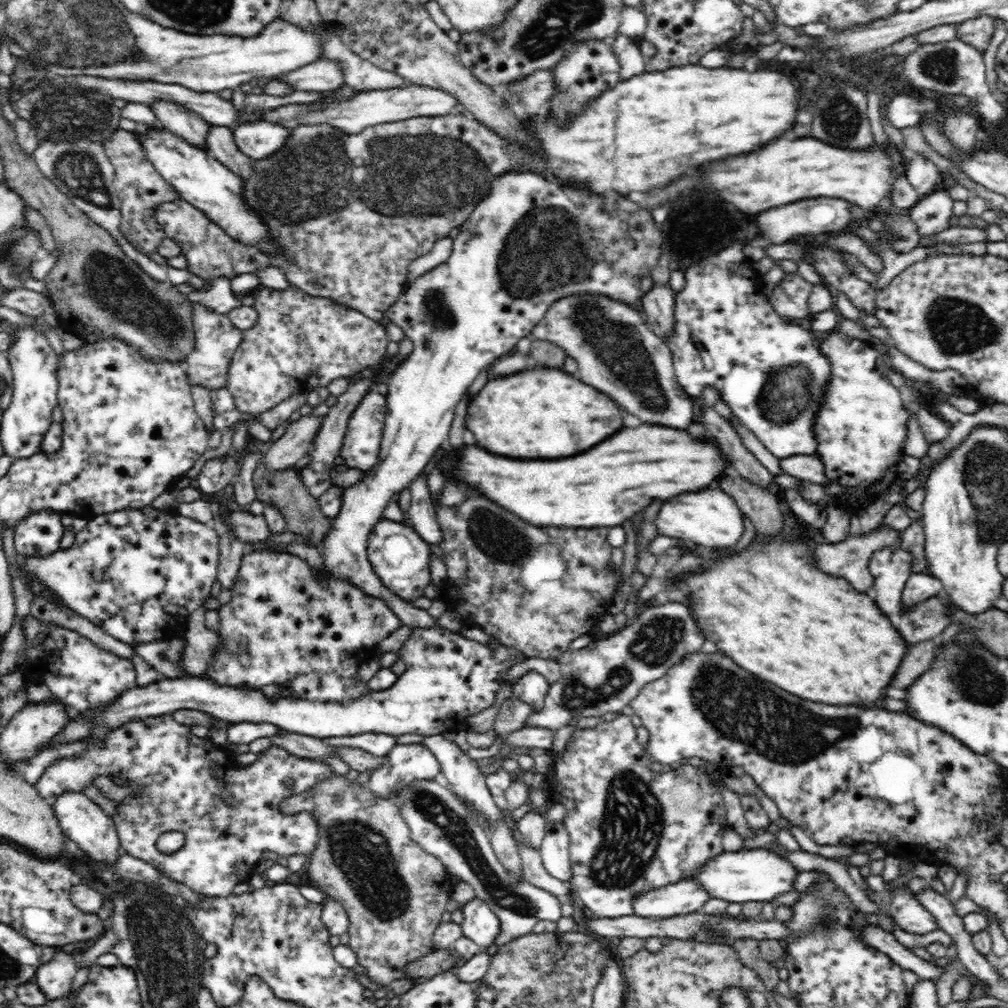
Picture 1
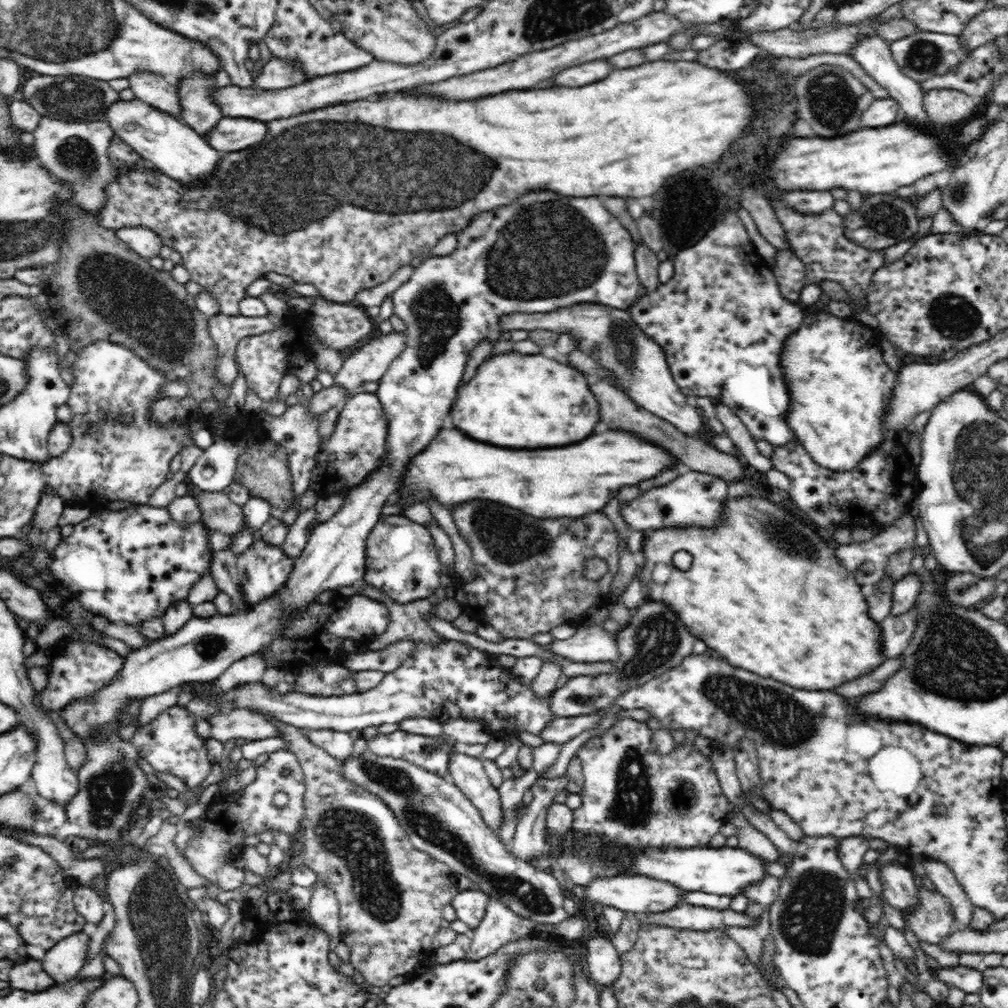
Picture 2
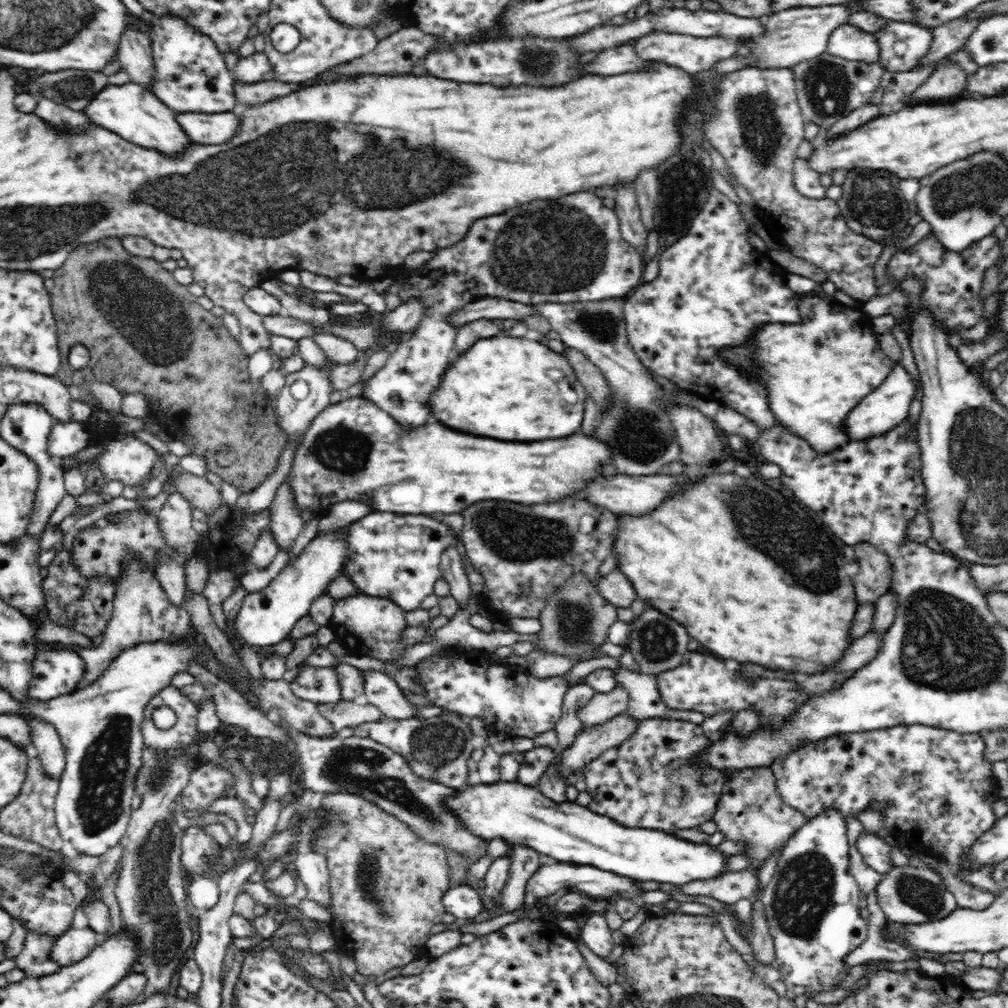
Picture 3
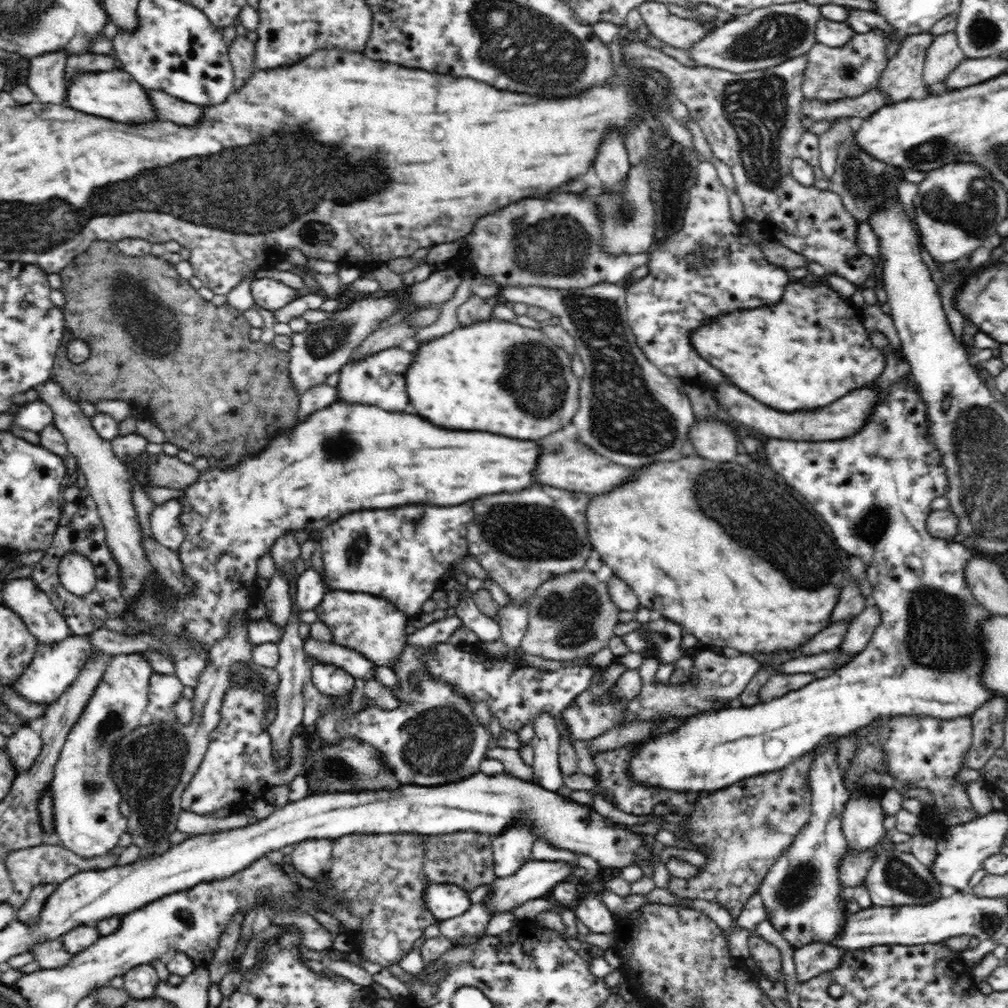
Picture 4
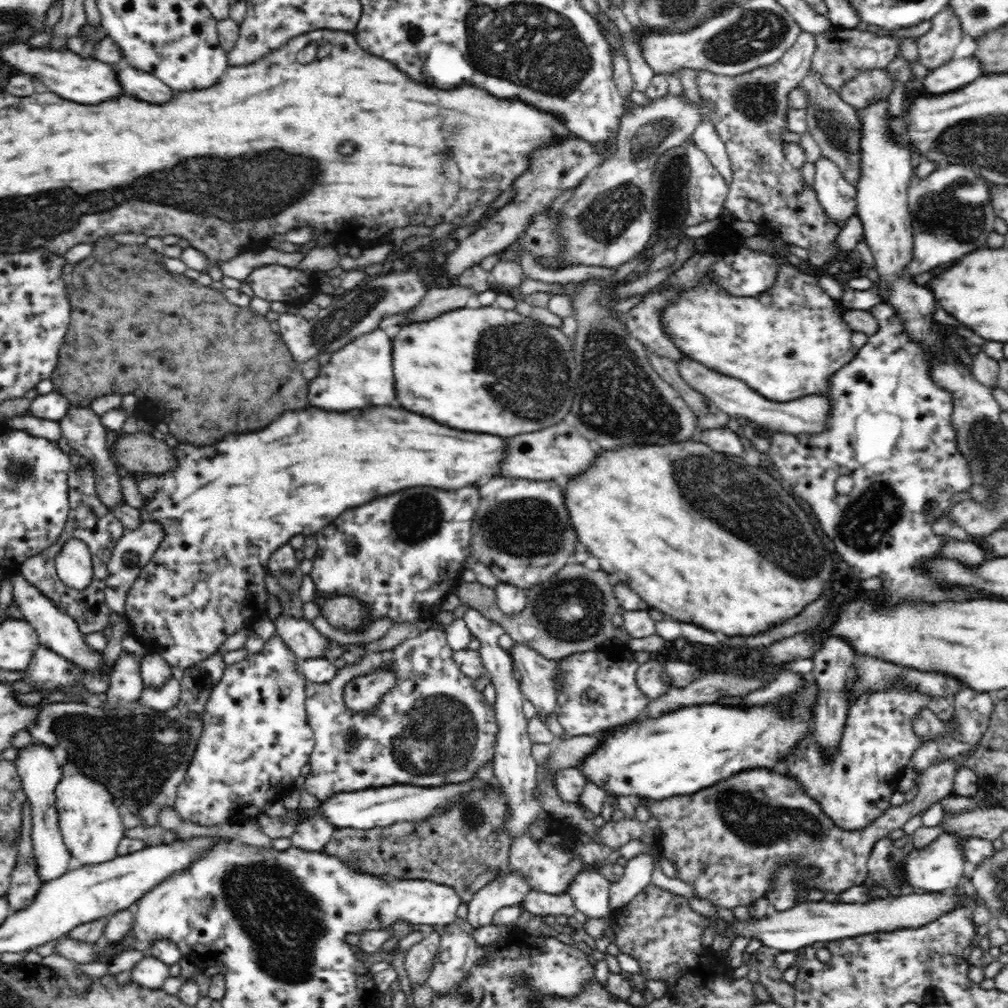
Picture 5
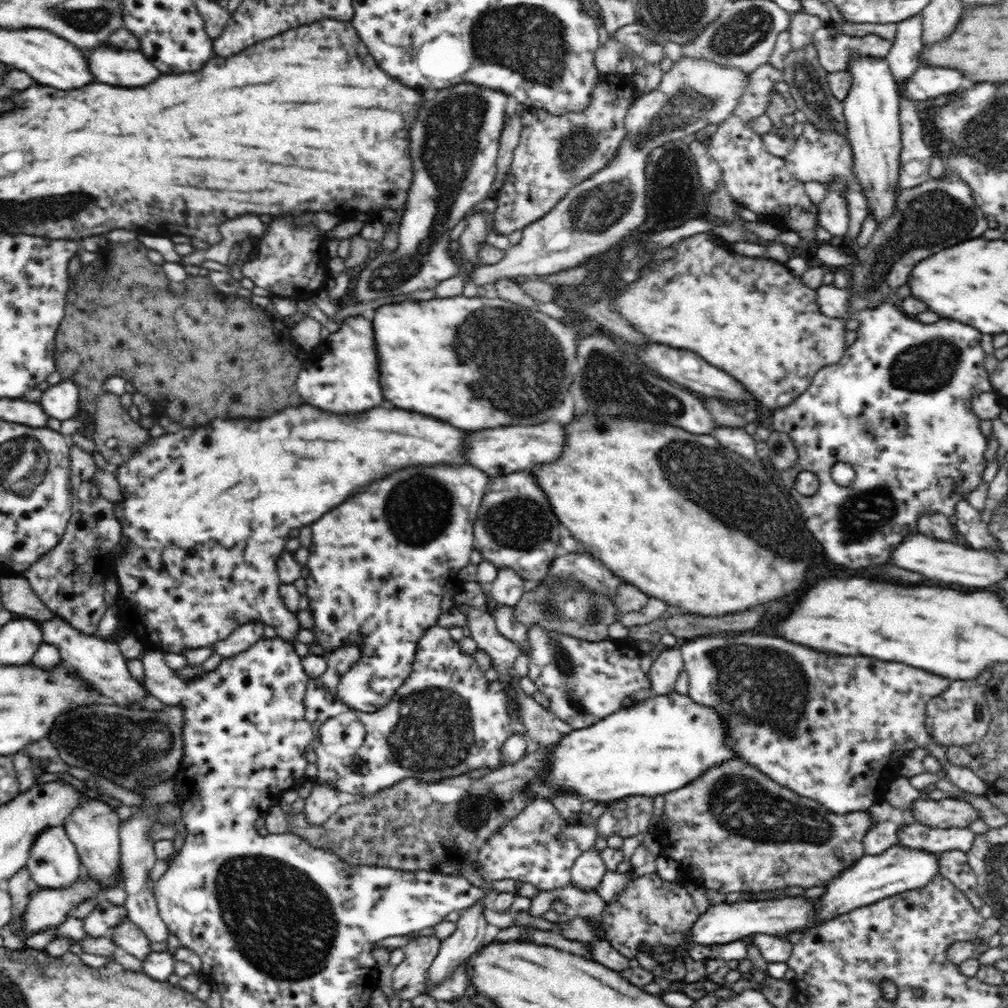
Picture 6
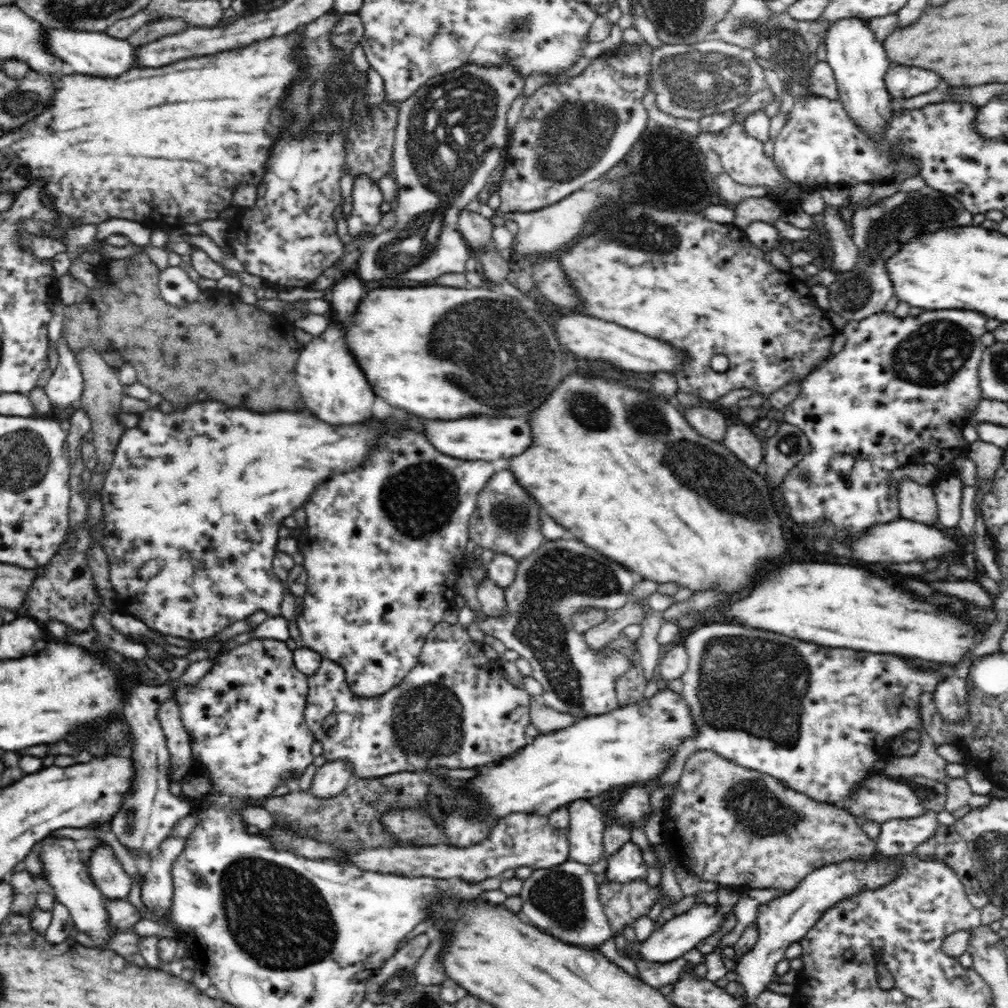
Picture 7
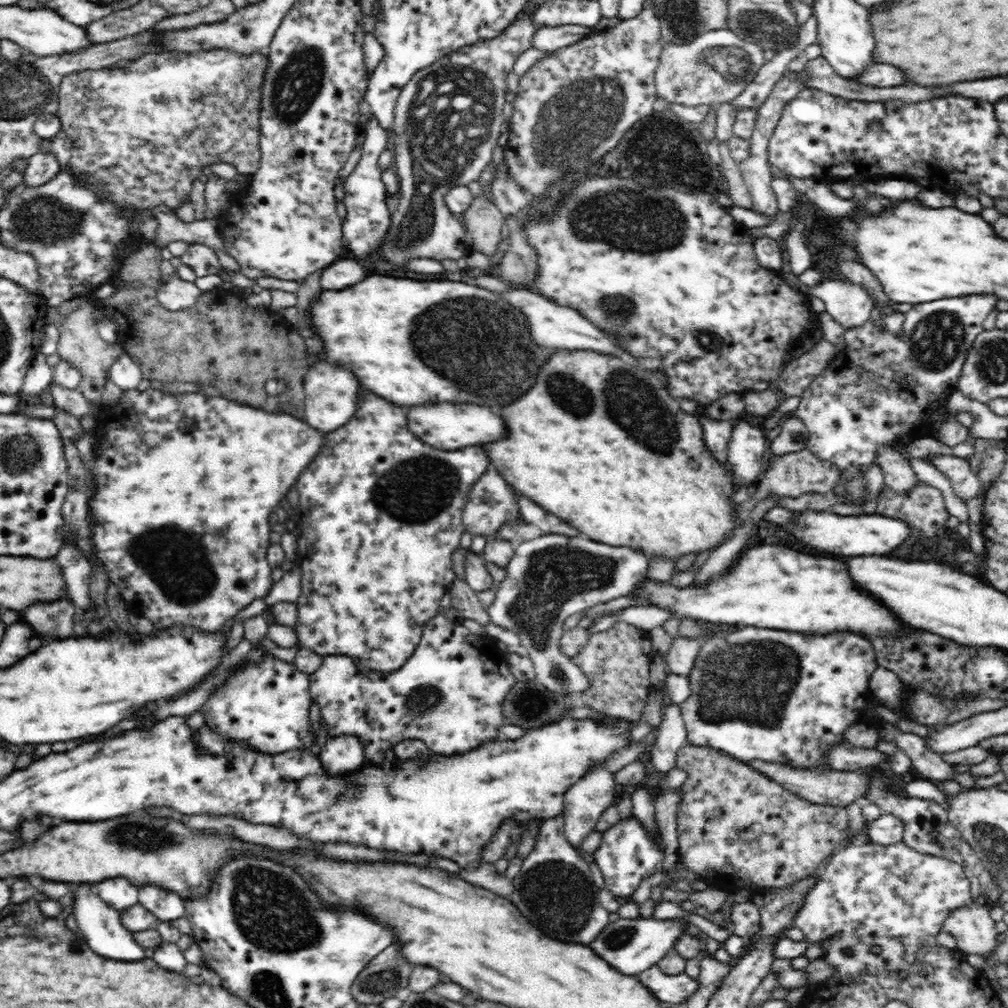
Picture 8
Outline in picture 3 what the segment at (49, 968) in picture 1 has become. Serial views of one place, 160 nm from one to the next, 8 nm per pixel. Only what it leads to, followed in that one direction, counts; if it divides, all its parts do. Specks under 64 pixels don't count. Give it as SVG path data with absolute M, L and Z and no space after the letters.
M71 927L56 938L55 944L52 945L51 959L61 967L70 966L88 956L90 950L96 947L100 940L100 934L89 927L83 930Z

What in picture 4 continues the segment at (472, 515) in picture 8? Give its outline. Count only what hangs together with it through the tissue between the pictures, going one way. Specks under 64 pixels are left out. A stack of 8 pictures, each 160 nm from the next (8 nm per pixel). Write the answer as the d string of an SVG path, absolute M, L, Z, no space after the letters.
M540 483L516 494L484 496L474 500L472 504L474 504L472 506L474 518L468 524L467 551L486 570L487 576L496 582L514 602L526 602L540 584L544 584L551 578L574 570L583 570L590 552L593 551L586 528L585 513L590 504L590 496L586 494L550 488Z

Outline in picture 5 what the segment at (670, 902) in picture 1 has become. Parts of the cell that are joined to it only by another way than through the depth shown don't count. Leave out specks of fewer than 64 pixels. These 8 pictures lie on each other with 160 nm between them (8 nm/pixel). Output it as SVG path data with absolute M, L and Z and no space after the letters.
M507 873L504 876L499 876L486 884L479 892L476 892L473 900L468 903L468 917L466 920L474 929L492 924L494 914L504 908L504 906L520 905L524 898L531 892L531 885L526 881L522 874Z

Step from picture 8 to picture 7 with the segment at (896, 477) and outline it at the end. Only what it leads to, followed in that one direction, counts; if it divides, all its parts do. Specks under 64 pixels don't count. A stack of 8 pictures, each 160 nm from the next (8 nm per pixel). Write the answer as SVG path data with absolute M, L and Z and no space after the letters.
M904 478L898 482L898 504L900 517L935 527L939 513L934 498L933 486L920 485Z

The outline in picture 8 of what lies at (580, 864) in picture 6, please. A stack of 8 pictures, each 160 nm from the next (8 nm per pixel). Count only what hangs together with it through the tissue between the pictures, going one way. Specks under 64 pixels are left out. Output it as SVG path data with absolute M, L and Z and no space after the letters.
M604 764L600 766L592 766L588 768L588 772L584 772L584 776L580 776L580 780L576 780L576 784L572 784L563 798L563 814L565 836L568 842L576 849L584 842L584 838L596 830L596 824L602 816L602 813L608 806L612 806L617 794L619 785L614 780L614 775L610 773Z

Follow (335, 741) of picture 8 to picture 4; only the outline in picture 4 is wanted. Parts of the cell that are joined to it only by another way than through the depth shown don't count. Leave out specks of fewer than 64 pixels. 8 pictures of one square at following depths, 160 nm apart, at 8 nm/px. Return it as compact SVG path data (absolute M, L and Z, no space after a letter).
M314 838L304 840L289 849L292 867L308 879L317 880L326 870L331 868L334 840Z

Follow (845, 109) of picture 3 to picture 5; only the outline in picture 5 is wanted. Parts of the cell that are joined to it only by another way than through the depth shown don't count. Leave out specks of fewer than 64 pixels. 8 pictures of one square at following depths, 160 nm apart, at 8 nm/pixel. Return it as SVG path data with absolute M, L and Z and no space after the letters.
M832 28L829 32L815 37L816 50L811 60L811 68L815 70L822 82L836 91L846 82L854 80L864 70L886 69L894 60L899 43L885 34L877 34L862 30Z

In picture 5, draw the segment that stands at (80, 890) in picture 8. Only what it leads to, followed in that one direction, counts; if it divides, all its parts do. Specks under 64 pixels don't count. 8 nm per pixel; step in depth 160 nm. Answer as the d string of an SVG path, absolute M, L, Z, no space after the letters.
M34 742L32 746L17 750L17 757L13 761L21 778L21 784L27 801L31 806L33 857L36 861L36 870L43 883L56 880L70 870L70 851L64 844L63 836L59 827L59 814L56 812L54 790L60 782L62 765L60 765L52 748Z

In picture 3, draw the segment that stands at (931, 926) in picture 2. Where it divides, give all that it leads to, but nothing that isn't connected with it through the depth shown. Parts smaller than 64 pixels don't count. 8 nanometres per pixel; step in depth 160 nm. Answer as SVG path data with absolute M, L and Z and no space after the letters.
M896 866L888 875L882 875L882 881L874 892L879 906L884 911L884 920L890 923L932 923L952 915L958 907L954 894L947 890L942 878L932 869Z

